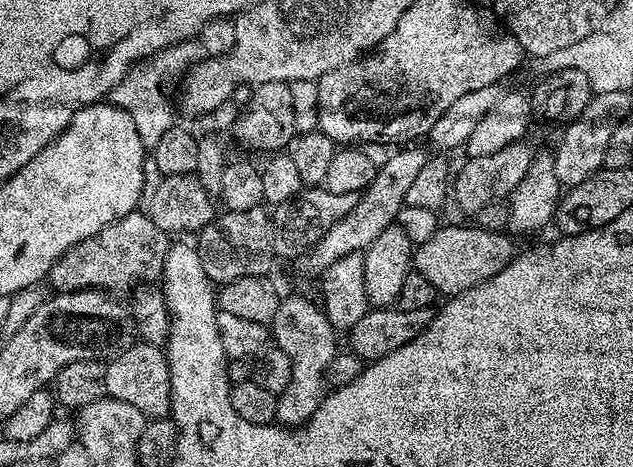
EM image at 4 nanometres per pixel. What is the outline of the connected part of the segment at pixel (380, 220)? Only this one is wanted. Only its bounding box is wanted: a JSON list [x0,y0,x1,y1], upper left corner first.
[297,146,429,277]

